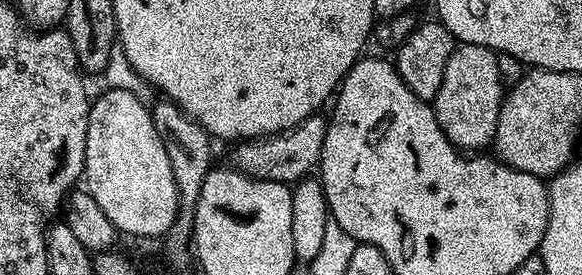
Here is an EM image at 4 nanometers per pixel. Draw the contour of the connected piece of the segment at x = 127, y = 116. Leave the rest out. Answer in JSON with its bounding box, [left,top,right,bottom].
[85,89,179,239]

